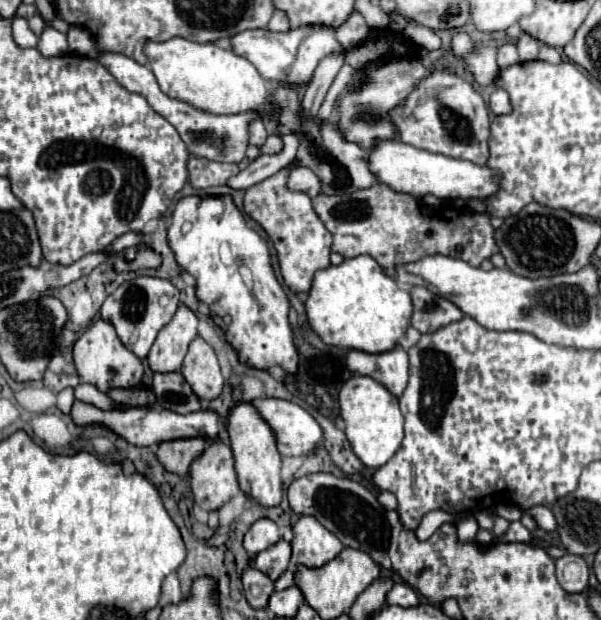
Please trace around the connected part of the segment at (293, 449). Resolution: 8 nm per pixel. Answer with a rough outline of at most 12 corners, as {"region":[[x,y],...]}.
{"region":[[273,397],[251,405],[271,427],[283,457],[311,455],[319,423]]}

